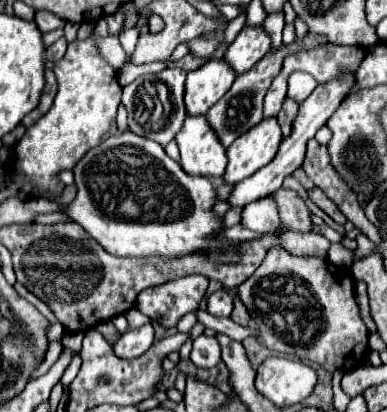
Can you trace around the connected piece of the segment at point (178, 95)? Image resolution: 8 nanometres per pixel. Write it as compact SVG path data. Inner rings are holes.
M166 68L160 74L154 74L150 82L146 82L146 78L138 78L132 84L124 86L122 104L128 110L128 128L132 132L136 132L138 136L154 140L160 146L166 146L176 136L176 132L182 128L182 122L186 118L184 80L186 80L186 72L184 70L180 70L180 68ZM156 82L166 84L166 88L168 88L168 102L160 100L158 92L156 92L156 86L154 86Z

